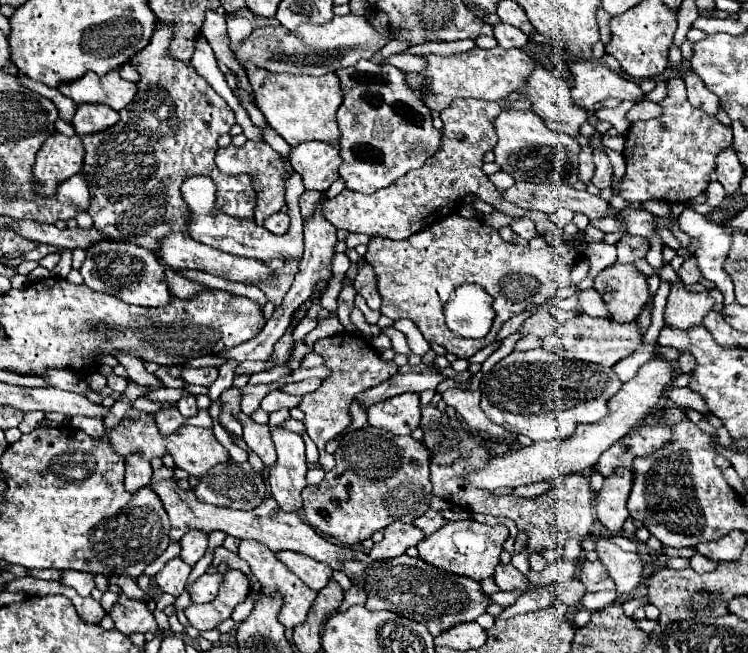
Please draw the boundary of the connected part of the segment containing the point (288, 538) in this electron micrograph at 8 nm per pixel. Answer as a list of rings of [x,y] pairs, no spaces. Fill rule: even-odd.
[[[174,478],[168,480],[154,480],[150,482],[150,488],[160,496],[164,510],[170,516],[170,540],[180,540],[188,530],[204,530],[214,532],[222,530],[228,536],[240,538],[240,540],[256,540],[270,550],[294,550],[300,554],[306,554],[318,562],[328,564],[332,570],[342,570],[352,580],[354,586],[364,590],[368,594],[366,608],[368,610],[390,610],[394,614],[406,616],[414,622],[424,624],[432,636],[440,636],[448,628],[462,624],[462,622],[474,622],[480,614],[486,612],[486,606],[492,604],[492,600],[482,590],[480,582],[452,574],[446,570],[440,570],[422,558],[410,558],[408,554],[390,558],[390,560],[372,560],[366,552],[356,548],[342,548],[328,540],[324,540],[320,534],[308,526],[298,512],[284,512],[274,498],[268,498],[264,504],[260,504],[256,510],[242,512],[222,506],[212,506],[206,502],[200,502],[194,494],[194,490],[182,490]]]

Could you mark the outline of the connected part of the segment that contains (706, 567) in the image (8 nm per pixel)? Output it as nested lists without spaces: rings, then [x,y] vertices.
[[[694,554],[692,556],[692,560],[690,560],[690,566],[696,570],[696,572],[712,572],[716,566],[718,566],[718,562],[716,560],[712,560],[712,558],[706,558],[706,556],[702,556],[702,554]]]

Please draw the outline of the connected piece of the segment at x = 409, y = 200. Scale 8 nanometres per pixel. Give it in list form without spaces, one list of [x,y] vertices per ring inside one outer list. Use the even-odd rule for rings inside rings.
[[[456,100],[452,106],[440,112],[444,122],[440,148],[424,162],[422,168],[410,170],[394,184],[384,190],[376,190],[374,194],[362,194],[344,188],[336,198],[324,202],[324,218],[332,222],[336,228],[344,228],[348,232],[360,234],[376,234],[392,240],[404,240],[424,226],[432,226],[434,222],[456,214],[464,198],[468,194],[478,196],[480,200],[496,206],[501,213],[510,217],[524,217],[528,210],[518,208],[516,204],[504,200],[504,196],[496,190],[492,180],[482,172],[484,154],[496,146],[496,128],[494,120],[500,114],[498,102],[486,100]]]

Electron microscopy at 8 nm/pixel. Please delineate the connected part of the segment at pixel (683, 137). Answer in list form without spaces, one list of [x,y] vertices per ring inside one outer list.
[[[682,78],[666,80],[668,93],[664,98],[664,112],[660,118],[634,122],[626,132],[624,162],[626,174],[620,180],[618,194],[628,202],[662,200],[668,204],[686,202],[706,192],[710,174],[716,168],[720,150],[732,146],[732,128],[722,124],[716,116],[694,108],[686,98]]]

